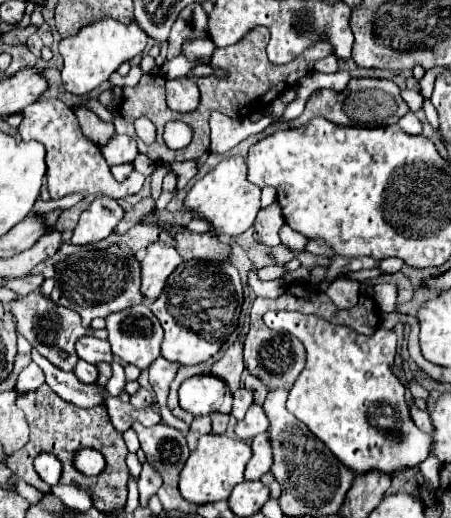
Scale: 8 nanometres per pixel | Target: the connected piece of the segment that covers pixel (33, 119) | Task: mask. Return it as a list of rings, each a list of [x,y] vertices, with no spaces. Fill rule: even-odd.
[[[37,100],[29,104],[23,112],[19,136],[21,140],[37,140],[47,148],[47,184],[53,200],[75,192],[83,192],[87,196],[109,194],[113,198],[125,198],[139,192],[143,186],[145,176],[139,172],[133,172],[125,182],[117,182],[113,178],[101,148],[83,136],[73,110],[61,100]]]

